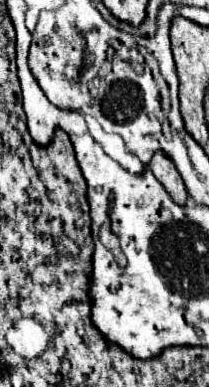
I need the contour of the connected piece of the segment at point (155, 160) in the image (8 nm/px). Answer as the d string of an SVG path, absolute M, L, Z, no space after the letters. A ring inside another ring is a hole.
M158 151L152 157L152 161L150 161L150 171L166 187L166 191L174 199L174 203L178 203L178 205L186 205L188 203L188 193L186 193L184 181L182 181L176 165L172 163L172 159L168 155Z

